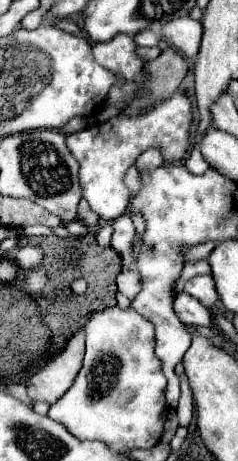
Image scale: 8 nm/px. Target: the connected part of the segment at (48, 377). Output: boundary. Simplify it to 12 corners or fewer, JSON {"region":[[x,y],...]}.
{"region":[[82,329],[26,385],[32,401],[52,405],[82,369]]}

